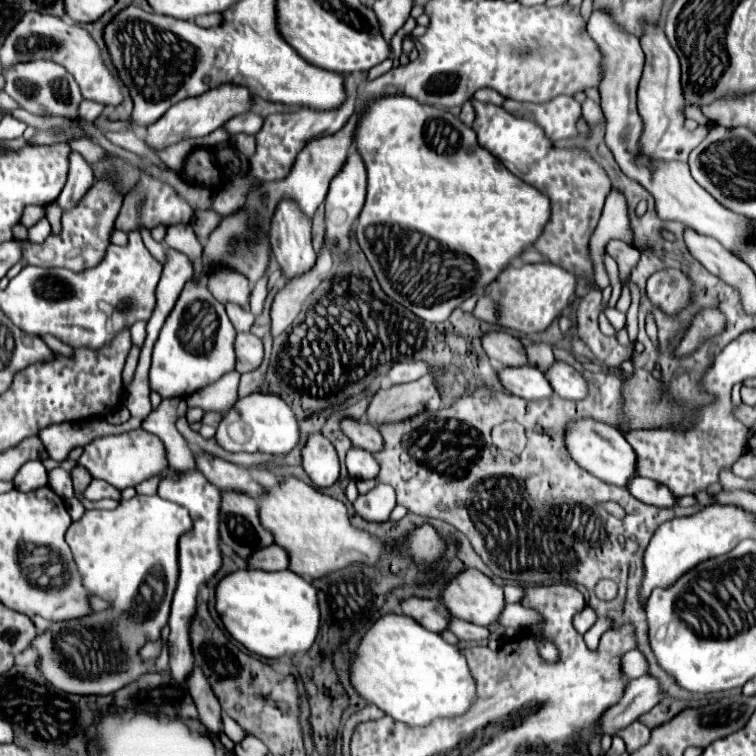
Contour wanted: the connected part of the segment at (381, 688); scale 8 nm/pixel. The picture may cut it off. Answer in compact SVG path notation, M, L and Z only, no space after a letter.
M386 614L370 628L370 632L366 632L360 642L360 652L352 662L352 686L364 700L376 704L384 714L410 728L426 728L436 718L462 716L478 700L476 680L460 648L448 644L440 634L422 628L416 620L404 614Z

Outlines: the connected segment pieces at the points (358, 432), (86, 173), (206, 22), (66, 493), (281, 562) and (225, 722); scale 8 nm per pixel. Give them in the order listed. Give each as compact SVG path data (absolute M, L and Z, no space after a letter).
M344 420L342 422L342 430L344 434L352 440L352 444L356 448L368 450L372 454L384 450L384 438L380 434L380 430L372 424L364 424L364 422L352 422L352 420Z
M72 152L70 154L70 172L68 172L68 182L62 190L62 194L58 196L56 204L66 212L76 208L76 204L86 196L86 192L92 188L94 184L94 174L90 164L78 154Z
M208 14L208 16L200 16L194 20L198 26L204 26L204 28L212 28L212 26L220 26L224 22L224 16L222 14Z
M54 468L54 470L50 470L48 472L48 484L52 486L52 490L58 494L58 496L62 496L64 500L70 500L72 496L74 496L74 488L72 488L72 478L70 478L70 474L66 472L66 470L62 470L62 468Z
M272 544L272 546L262 548L260 552L256 552L256 556L252 556L252 560L248 560L248 564L250 564L250 568L276 572L276 570L286 570L288 568L290 556L282 546Z
M222 716L222 728L224 728L224 732L226 732L226 736L232 740L232 742L236 742L236 740L242 740L244 738L244 730L230 718L230 716Z

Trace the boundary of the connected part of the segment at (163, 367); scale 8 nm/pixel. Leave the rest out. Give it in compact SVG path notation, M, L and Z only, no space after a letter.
M188 282L182 290L174 310L170 312L152 352L150 390L162 398L190 396L236 368L234 350L236 330L232 328L224 306L210 294L204 284Z

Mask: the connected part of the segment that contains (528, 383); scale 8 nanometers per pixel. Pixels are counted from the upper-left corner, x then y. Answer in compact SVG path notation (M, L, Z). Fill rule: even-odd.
M504 368L498 376L510 394L524 400L544 400L554 394L548 378L538 368Z

